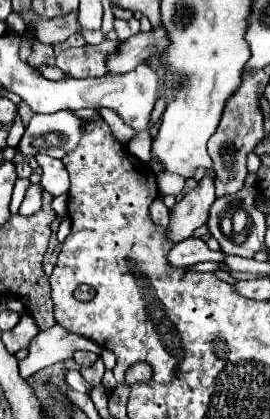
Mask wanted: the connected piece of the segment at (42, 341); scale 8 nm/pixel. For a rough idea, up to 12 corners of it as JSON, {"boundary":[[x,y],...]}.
{"boundary":[[54,324],[38,332],[20,376],[64,362],[78,350],[102,348],[82,334]]}

